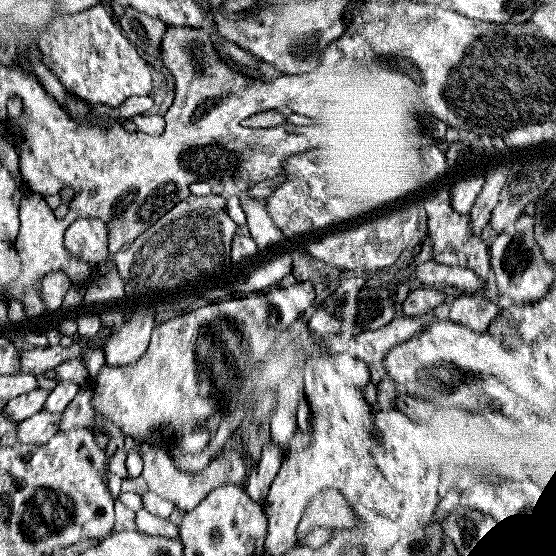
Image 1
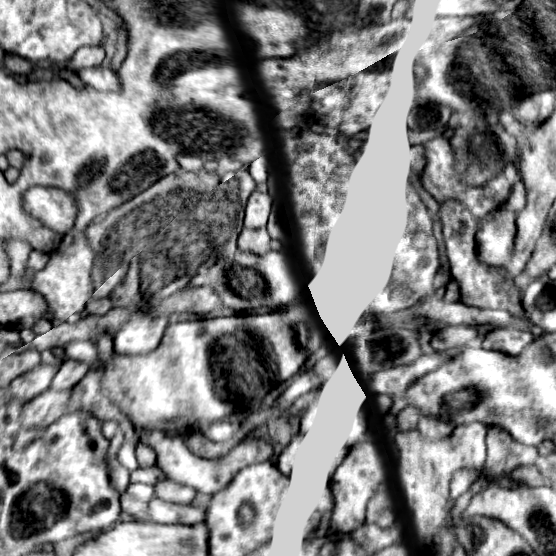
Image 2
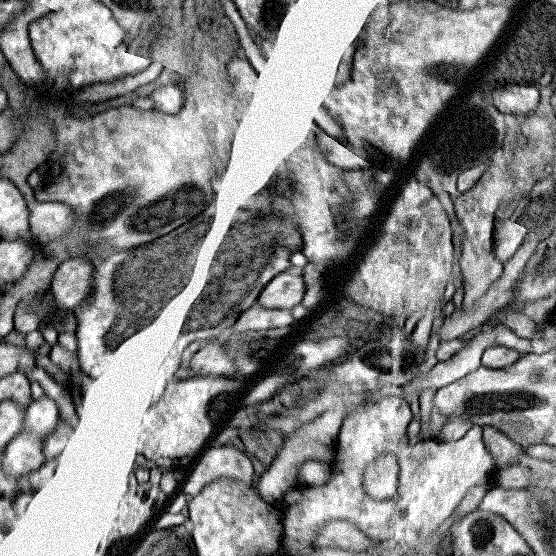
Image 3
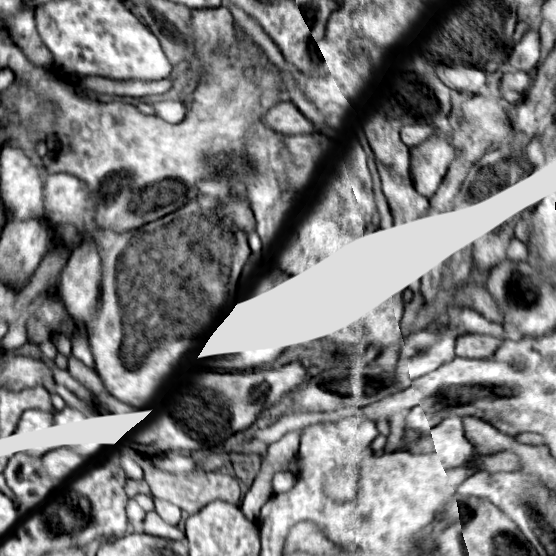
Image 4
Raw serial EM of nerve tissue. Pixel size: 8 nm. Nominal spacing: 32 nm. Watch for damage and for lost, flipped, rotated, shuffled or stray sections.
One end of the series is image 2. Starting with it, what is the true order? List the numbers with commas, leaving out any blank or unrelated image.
2, 1, 4, 3

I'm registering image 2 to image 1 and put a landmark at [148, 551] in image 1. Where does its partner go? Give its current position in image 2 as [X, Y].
[163, 540]

